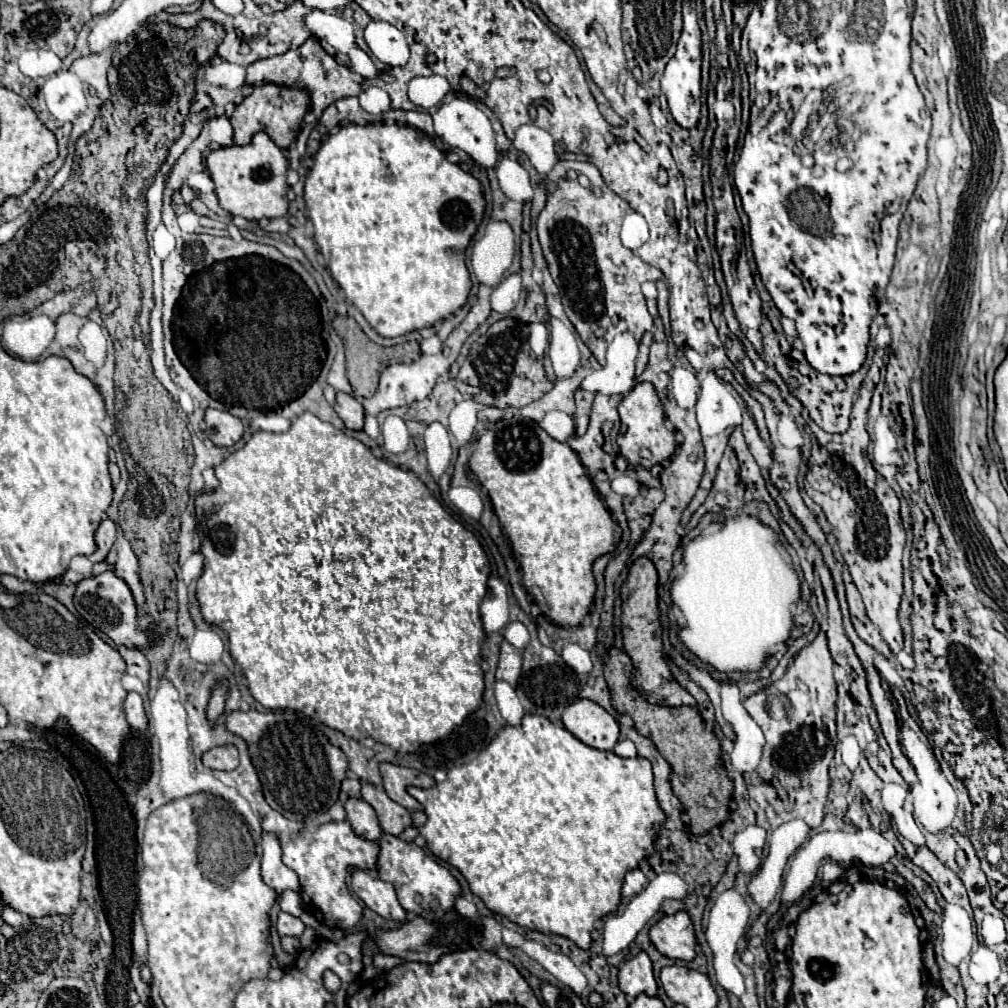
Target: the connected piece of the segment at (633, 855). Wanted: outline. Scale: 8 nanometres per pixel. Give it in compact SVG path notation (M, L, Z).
M526 714L520 726L504 726L498 738L480 752L472 761L454 766L447 771L446 780L424 790L424 788L408 788L408 792L424 806L428 822L420 828L420 834L426 838L428 848L440 860L456 866L464 878L468 880L472 892L486 904L488 910L506 916L508 920L544 932L544 934L558 934L570 938L580 948L590 948L592 944L592 930L596 920L608 916L610 912L618 910L620 904L620 890L626 872L638 868L642 858L650 858L654 854L654 842L658 836L660 826L666 822L666 816L656 800L654 782L652 782L652 764L646 758L620 758L614 752L604 752L582 744L576 736L572 736L566 728L552 724L548 718L538 714Z

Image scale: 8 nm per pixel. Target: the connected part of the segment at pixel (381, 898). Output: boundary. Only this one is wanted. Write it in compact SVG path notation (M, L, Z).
M364 870L352 872L352 892L376 914L386 920L402 922L406 920L406 910L396 898L396 890L390 882L384 882L376 876L370 876Z

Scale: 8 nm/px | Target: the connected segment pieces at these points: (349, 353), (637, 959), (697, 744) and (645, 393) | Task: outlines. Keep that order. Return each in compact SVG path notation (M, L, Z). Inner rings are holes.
M336 316L334 330L344 340L346 376L356 398L368 398L376 392L378 376L386 366L386 352L374 344L352 316Z
M646 952L636 954L634 958L630 958L620 966L618 982L620 982L620 990L628 996L628 1000L634 1000L638 994L648 994L648 996L658 994L652 960Z
M626 652L612 654L604 664L604 678L610 686L612 704L620 714L632 716L636 730L642 736L652 738L660 754L670 762L672 788L674 794L680 798L686 814L690 816L690 830L694 834L706 834L710 832L710 828L722 824L730 816L730 798L734 790L734 784L728 778L728 772L722 762L720 740L718 736L714 736L714 732L706 730L704 718L696 708L690 706L668 708L644 700L630 682L632 668L634 668L632 660Z
M640 382L632 388L632 392L620 402L618 406L620 412L620 420L622 420L622 428L618 434L618 446L620 446L620 454L630 462L630 466L644 466L644 468L652 468L654 464L662 464L664 460L668 460L672 456L672 452L676 450L676 440L674 440L674 432L670 432L664 426L664 410L662 410L662 402L656 396L656 390L650 382ZM640 448L650 448L652 450L652 458L650 460L642 460L640 458Z

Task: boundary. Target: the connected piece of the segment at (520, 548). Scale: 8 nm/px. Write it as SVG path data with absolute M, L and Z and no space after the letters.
M512 418L500 420L496 430L486 430L478 438L470 458L470 468L490 494L494 512L500 518L500 524L504 526L522 568L526 590L532 592L538 588L542 592L544 600L538 602L538 606L550 620L560 626L578 626L588 614L596 592L592 564L596 558L614 552L622 536L618 522L612 520L602 498L596 494L592 480L586 476L578 454L568 444L548 436L548 432L534 420L520 422Z

